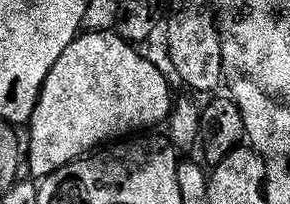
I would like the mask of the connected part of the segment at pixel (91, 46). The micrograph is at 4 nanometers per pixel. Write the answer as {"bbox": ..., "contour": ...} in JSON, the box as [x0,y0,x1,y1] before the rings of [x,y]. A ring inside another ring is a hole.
{"bbox":[28,30,171,178],"contour":[[[114,30],[87,31],[60,54],[60,62],[52,66],[44,82],[28,125],[28,168],[30,164],[31,174],[38,176],[34,178],[51,176],[74,160],[101,149],[113,132],[118,138],[126,138],[153,129],[153,124],[169,117],[171,107],[169,81],[155,64],[139,54],[135,45]]]}

